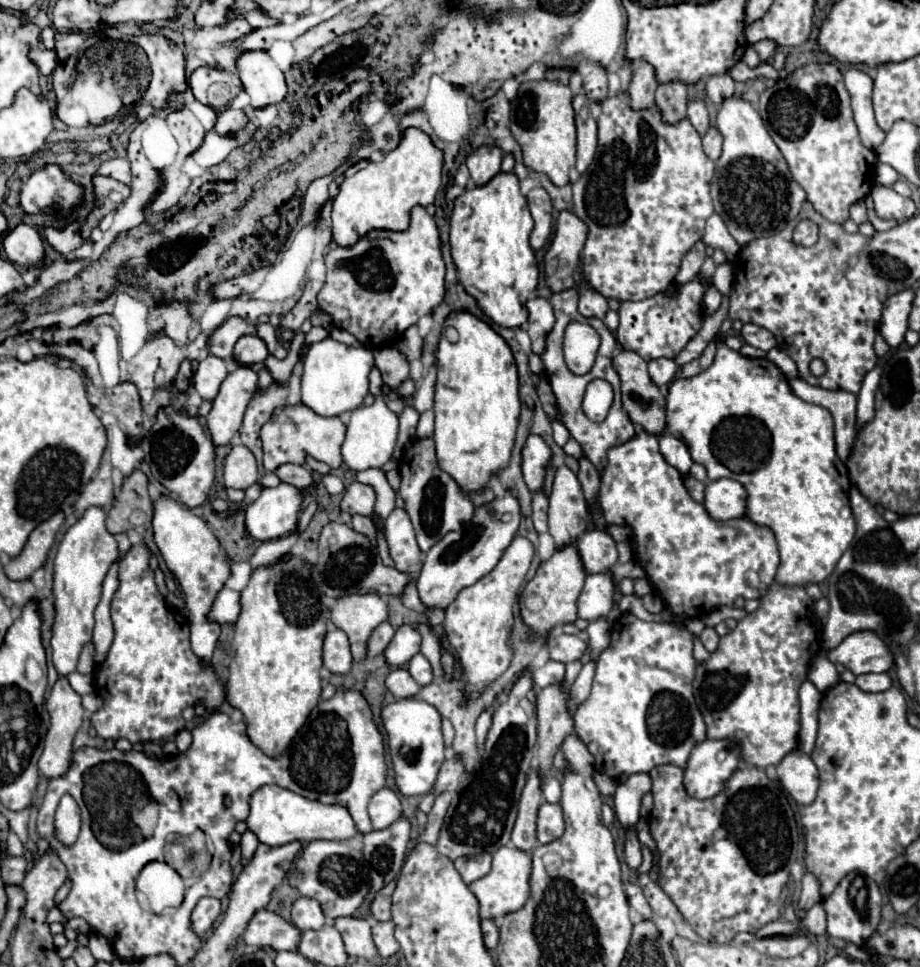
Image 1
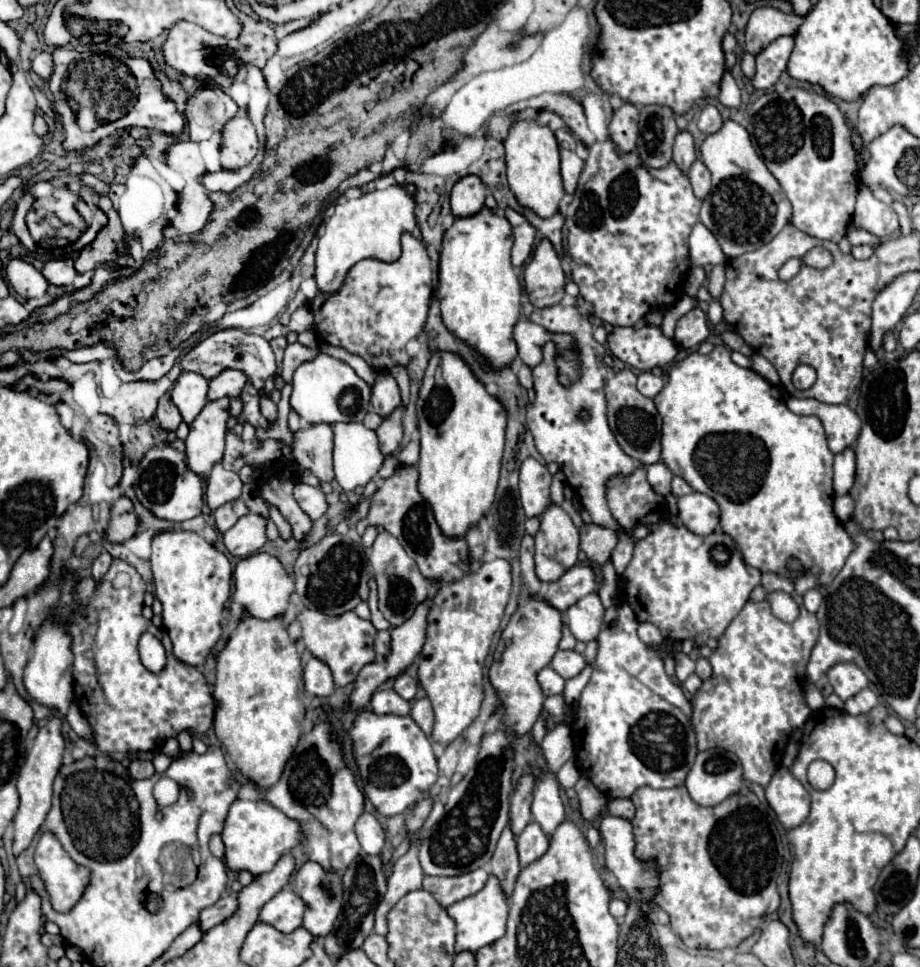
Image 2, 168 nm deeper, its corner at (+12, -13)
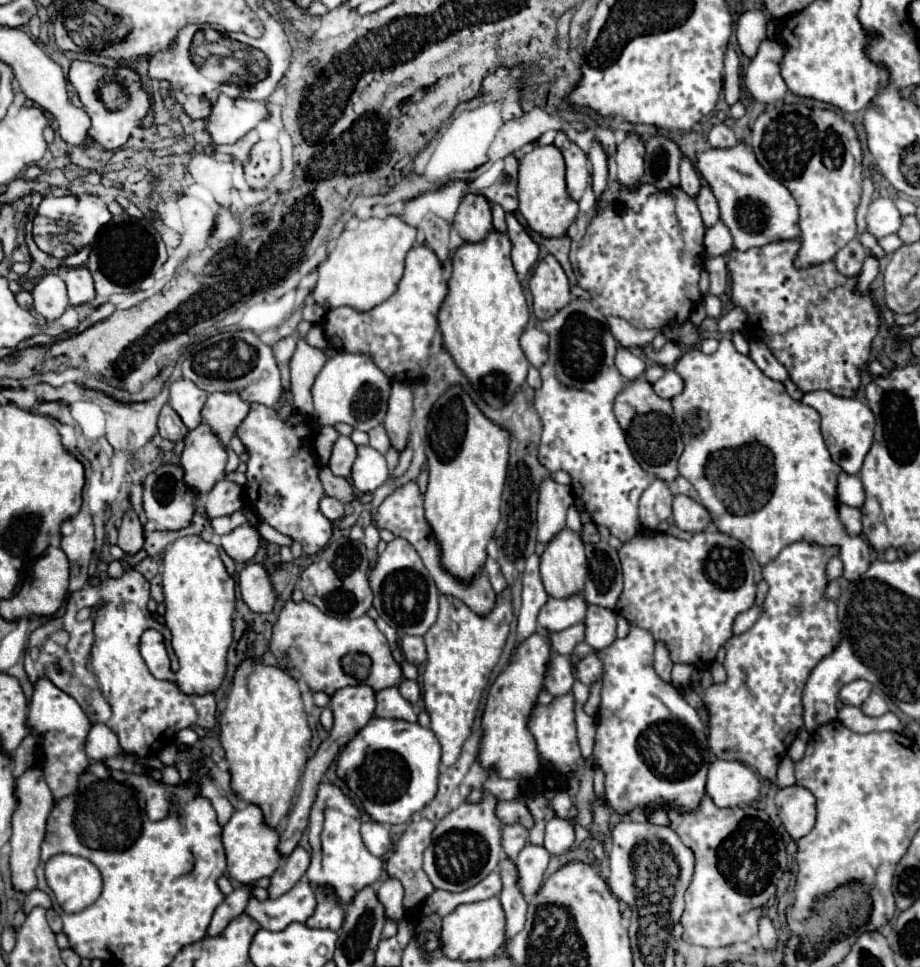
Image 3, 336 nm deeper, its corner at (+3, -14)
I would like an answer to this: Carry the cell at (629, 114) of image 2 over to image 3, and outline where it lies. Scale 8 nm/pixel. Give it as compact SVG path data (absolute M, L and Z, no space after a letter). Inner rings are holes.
M629 131L617 145L617 177L619 183L637 183L643 177L645 145L637 131Z

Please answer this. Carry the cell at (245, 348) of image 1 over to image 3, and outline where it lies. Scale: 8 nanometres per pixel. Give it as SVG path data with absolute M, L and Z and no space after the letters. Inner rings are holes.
M217 391L211 393L205 407L203 419L219 435L219 439L229 445L229 439L235 435L241 419L249 413L249 403L241 397L239 391Z

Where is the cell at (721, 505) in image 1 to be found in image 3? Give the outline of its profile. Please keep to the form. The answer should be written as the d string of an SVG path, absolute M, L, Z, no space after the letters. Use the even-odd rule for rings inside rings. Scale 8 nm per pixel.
M675 495L673 499L673 521L679 529L699 533L711 523L711 513L695 499L687 495Z

